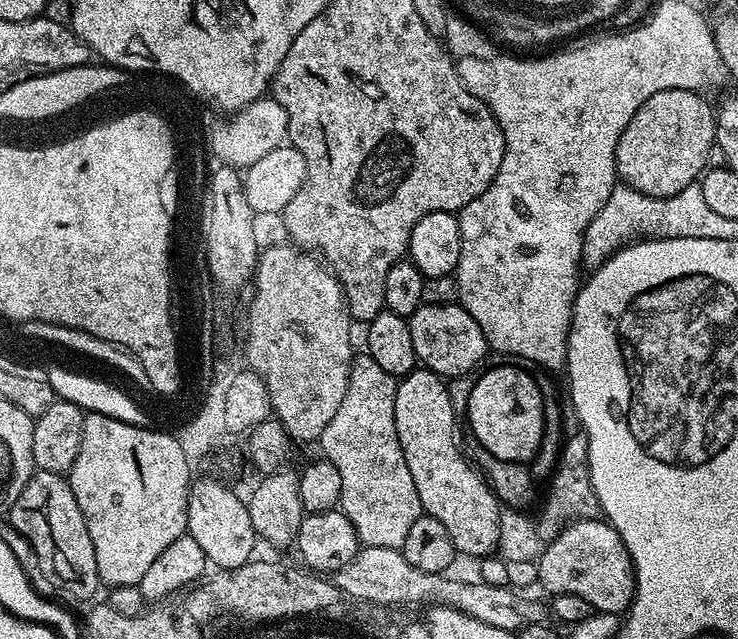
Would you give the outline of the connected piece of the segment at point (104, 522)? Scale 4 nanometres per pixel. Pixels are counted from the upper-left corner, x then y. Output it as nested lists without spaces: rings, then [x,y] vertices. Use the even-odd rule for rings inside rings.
[[[98,413],[85,415],[82,446],[66,479],[90,530],[98,574],[105,585],[139,585],[142,574],[150,570],[154,558],[158,558],[170,542],[187,533],[188,498],[194,479],[190,469],[189,460],[173,433],[158,432],[152,426],[127,425]]]

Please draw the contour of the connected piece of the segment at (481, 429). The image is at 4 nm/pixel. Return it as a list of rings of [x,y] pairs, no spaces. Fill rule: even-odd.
[[[508,364],[482,373],[468,392],[468,424],[472,427],[471,435],[476,436],[494,458],[519,464],[535,460],[546,439],[544,400],[539,386],[522,369]]]

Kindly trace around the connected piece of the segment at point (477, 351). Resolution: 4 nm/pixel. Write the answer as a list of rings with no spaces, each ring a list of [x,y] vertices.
[[[459,303],[454,304],[421,304],[418,310],[414,310],[412,316],[407,317],[410,326],[410,339],[414,341],[414,354],[417,361],[423,367],[437,372],[442,378],[448,376],[464,376],[480,359],[483,358],[484,352],[489,351],[488,343],[484,340],[482,330],[478,326],[478,322],[474,322],[474,318],[470,318],[470,314],[465,308],[460,307]]]

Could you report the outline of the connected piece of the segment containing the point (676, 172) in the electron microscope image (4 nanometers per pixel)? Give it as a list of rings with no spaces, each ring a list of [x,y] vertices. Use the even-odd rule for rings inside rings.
[[[671,88],[638,106],[616,147],[616,175],[623,183],[643,196],[673,196],[699,181],[716,143],[714,108],[702,97],[700,92]]]

